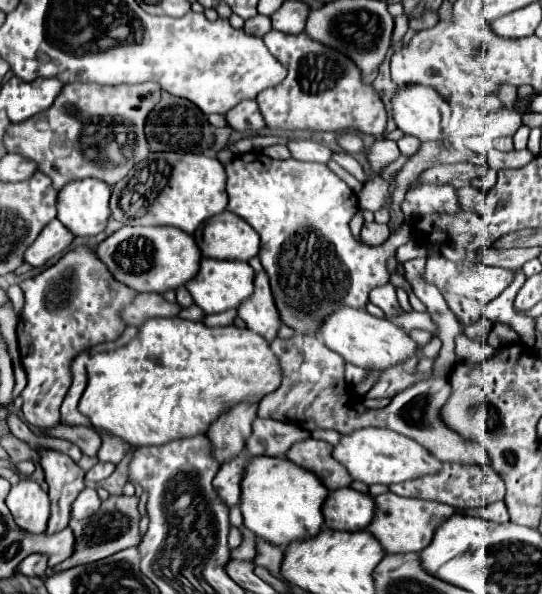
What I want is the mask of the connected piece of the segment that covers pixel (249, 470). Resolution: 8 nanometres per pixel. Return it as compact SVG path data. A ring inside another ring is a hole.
M250 457L244 467L240 487L244 527L274 545L286 547L292 541L314 537L324 525L322 503L328 489L322 485L322 481L318 481L318 477L314 477L314 473L294 465L286 457Z

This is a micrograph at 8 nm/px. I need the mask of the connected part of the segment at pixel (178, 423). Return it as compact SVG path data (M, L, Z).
M174 317L174 319L148 319L140 327L140 333L128 345L124 345L124 347L120 347L116 351L100 353L100 355L96 355L96 357L92 357L88 361L88 387L86 387L86 391L84 391L82 399L80 399L80 413L88 415L94 427L108 429L114 435L126 439L134 447L164 445L168 441L182 439L182 437L204 435L210 429L210 425L222 413L226 413L226 409L232 409L238 403L258 403L262 397L266 397L268 393L278 389L280 383L282 383L282 369L278 369L278 359L270 351L268 341L264 337L260 337L258 333L250 331L250 329L238 329L234 325L230 325L230 327L206 327L204 323L196 323L196 321L188 321L188 319L180 319L180 317Z

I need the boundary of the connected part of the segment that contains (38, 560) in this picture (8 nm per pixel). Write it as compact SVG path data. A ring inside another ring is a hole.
M32 553L32 555L28 555L28 557L20 563L18 571L24 573L24 575L30 575L30 577L32 577L32 575L42 577L44 571L46 571L46 567L48 567L48 557L46 557L44 553Z

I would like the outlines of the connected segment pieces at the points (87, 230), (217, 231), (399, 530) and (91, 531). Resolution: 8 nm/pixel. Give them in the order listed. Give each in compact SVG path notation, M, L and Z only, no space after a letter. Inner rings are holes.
M98 179L66 183L58 191L58 219L78 237L98 235L106 229L110 187Z
M224 211L202 223L194 233L202 257L248 261L258 255L258 233L238 215Z
M384 493L374 497L374 521L370 521L368 531L378 537L380 545L386 553L408 553L408 551L422 551L434 537L434 531L440 523L444 523L450 515L454 515L454 507L436 503L436 501L422 501L422 499L406 499L396 493Z
M126 495L108 497L92 517L86 517L82 521L72 519L70 529L76 535L76 553L70 559L66 559L64 563L60 563L58 567L54 567L54 571L66 571L66 569L76 567L76 565L86 565L86 563L100 561L100 559L110 557L110 555L114 555L122 549L138 547L140 541L142 541L140 527L138 527L138 523L140 523L138 501L140 499L136 499L136 495L134 497L126 497Z

